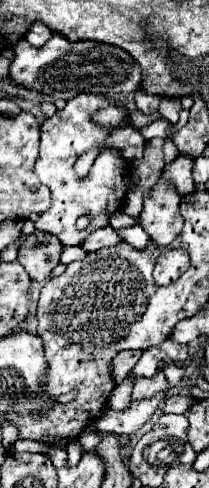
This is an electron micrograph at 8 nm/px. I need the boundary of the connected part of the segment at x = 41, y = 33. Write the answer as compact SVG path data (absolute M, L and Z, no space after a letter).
M39 21L37 23L33 23L31 25L31 29L27 31L27 35L25 35L25 39L33 45L33 47L41 47L41 45L45 45L47 41L49 41L49 37L51 37L53 33L51 33L51 29L49 27L45 27L45 25L41 25Z

